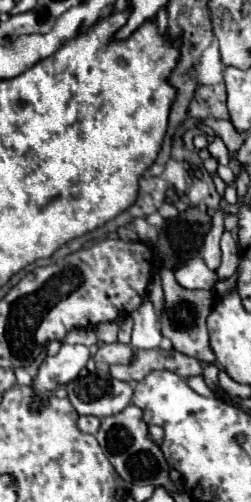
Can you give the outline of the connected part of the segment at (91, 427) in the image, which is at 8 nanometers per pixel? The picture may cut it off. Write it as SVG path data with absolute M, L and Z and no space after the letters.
M80 416L78 428L86 434L96 434L98 428L100 428L100 420L96 416Z

